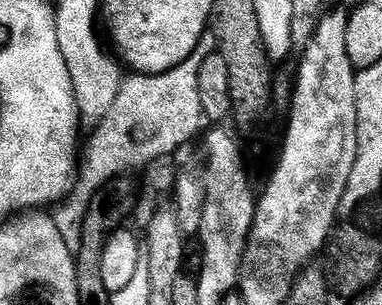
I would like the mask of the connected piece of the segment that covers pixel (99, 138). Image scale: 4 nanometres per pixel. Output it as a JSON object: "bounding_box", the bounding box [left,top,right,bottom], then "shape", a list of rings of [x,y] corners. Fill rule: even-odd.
{"bounding_box":[56,33,216,253],"shape":[[[207,33],[203,35],[195,51],[172,70],[159,75],[134,73],[123,78],[122,88],[116,93],[116,99],[112,101],[106,115],[97,120],[95,127],[98,128],[94,131],[94,140],[87,147],[85,144],[84,160],[81,162],[80,174],[77,176],[75,187],[65,202],[61,204],[62,212],[56,215],[60,237],[64,237],[64,245],[68,245],[70,251],[76,253],[80,249],[80,233],[84,225],[86,210],[89,209],[92,197],[100,188],[106,186],[111,179],[117,179],[123,173],[129,172],[126,171],[129,167],[142,169],[153,159],[165,155],[173,156],[198,130],[200,130],[199,132],[203,130],[204,116],[200,105],[200,67],[204,65],[208,56],[215,54],[215,51],[216,44],[213,34]]]}

